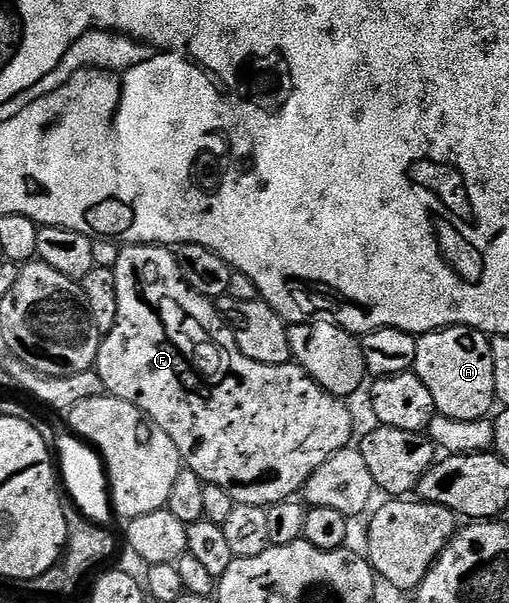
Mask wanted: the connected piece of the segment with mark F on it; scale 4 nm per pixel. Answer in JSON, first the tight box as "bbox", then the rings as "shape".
{"bbox":[96,245,354,507],"shape":[[[161,245],[122,247],[113,271],[116,275],[116,327],[112,327],[112,331],[105,333],[102,339],[96,366],[100,379],[104,379],[104,387],[109,396],[132,403],[151,423],[160,427],[160,431],[164,431],[164,435],[168,435],[172,443],[176,443],[176,451],[180,451],[183,466],[200,475],[203,483],[224,487],[224,491],[228,491],[228,495],[232,495],[232,499],[237,504],[269,507],[281,501],[289,501],[295,495],[301,494],[305,490],[306,480],[328,459],[332,459],[332,455],[336,455],[351,444],[354,417],[346,406],[349,404],[343,398],[334,397],[328,391],[321,389],[297,363],[269,365],[248,359],[248,355],[244,355],[240,347],[236,347],[236,339],[228,323],[218,313],[217,304],[211,298],[196,292],[184,279],[184,275],[180,275],[178,258],[169,248]]]}

